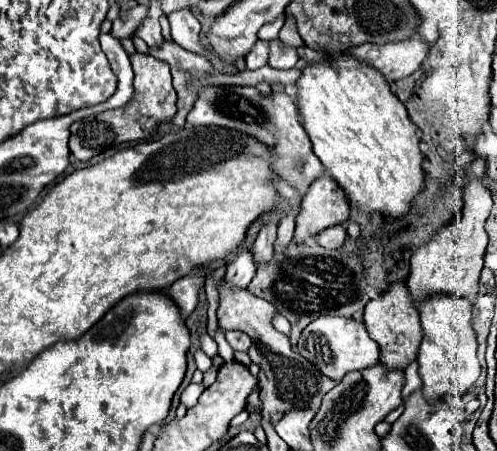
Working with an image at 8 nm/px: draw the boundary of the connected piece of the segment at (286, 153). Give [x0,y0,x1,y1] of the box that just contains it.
[186,86,324,194]

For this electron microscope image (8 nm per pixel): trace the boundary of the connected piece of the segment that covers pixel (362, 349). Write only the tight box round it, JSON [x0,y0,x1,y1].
[298,316,378,382]

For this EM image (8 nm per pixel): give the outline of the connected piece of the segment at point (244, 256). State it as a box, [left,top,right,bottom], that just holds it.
[224,252,256,288]

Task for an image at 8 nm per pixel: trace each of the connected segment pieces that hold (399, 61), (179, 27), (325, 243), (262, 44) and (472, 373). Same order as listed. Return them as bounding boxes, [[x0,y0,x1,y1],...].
[[348,38,428,82],[168,8,208,56],[316,224,346,250],[246,40,268,70],[418,296,480,402]]

